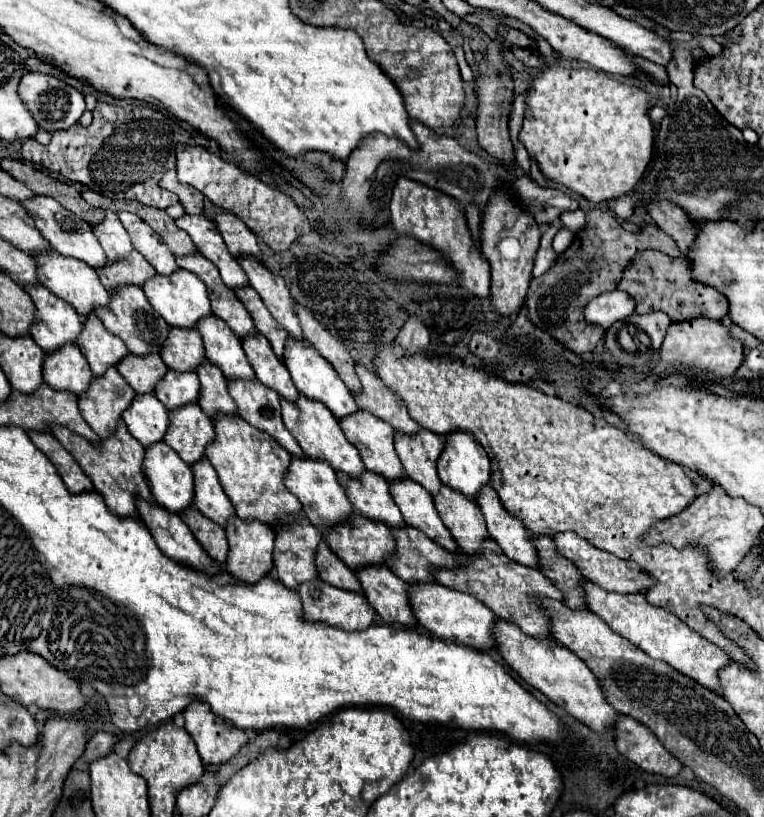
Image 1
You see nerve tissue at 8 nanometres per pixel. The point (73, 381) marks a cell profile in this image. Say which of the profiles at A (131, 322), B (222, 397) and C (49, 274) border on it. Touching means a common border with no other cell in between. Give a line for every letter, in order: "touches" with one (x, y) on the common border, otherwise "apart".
A: apart
B: apart
C: apart

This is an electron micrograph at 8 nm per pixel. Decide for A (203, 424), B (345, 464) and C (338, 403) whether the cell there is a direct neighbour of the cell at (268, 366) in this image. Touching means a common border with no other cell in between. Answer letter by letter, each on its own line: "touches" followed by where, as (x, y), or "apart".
A: apart
B: touches (291, 402)
C: touches (291, 377)

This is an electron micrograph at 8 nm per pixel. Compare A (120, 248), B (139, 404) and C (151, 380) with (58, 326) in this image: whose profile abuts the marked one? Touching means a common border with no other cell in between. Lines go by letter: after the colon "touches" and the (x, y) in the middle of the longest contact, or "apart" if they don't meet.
A: apart
B: apart
C: apart

